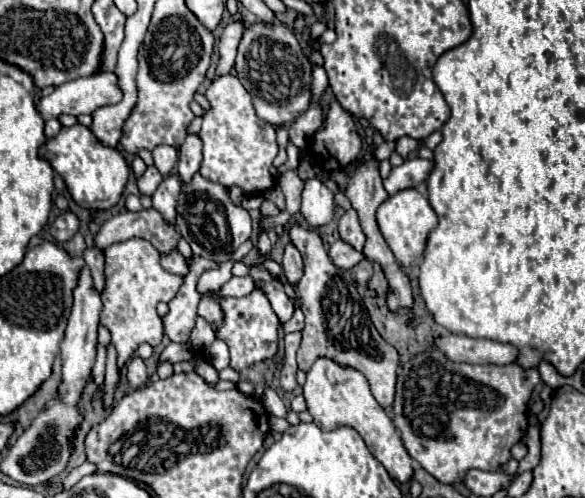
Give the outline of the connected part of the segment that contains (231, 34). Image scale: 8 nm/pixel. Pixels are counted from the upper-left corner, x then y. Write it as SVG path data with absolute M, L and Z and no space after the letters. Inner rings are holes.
M234 20L230 24L226 24L224 32L218 38L218 52L220 52L220 62L216 66L216 74L214 78L220 78L224 74L228 74L234 66L234 58L236 58L236 48L240 44L244 32L244 22L242 20Z

